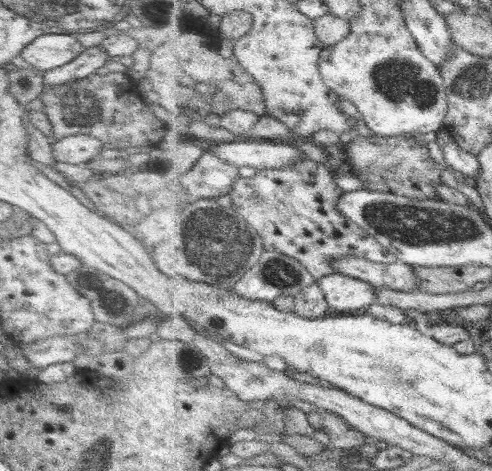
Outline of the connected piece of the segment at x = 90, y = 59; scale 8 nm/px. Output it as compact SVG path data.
M98 46L86 48L76 58L70 60L68 64L42 72L43 88L60 86L67 82L73 83L75 80L86 78L88 74L93 74L94 70L101 68L108 60L110 58L100 52Z

